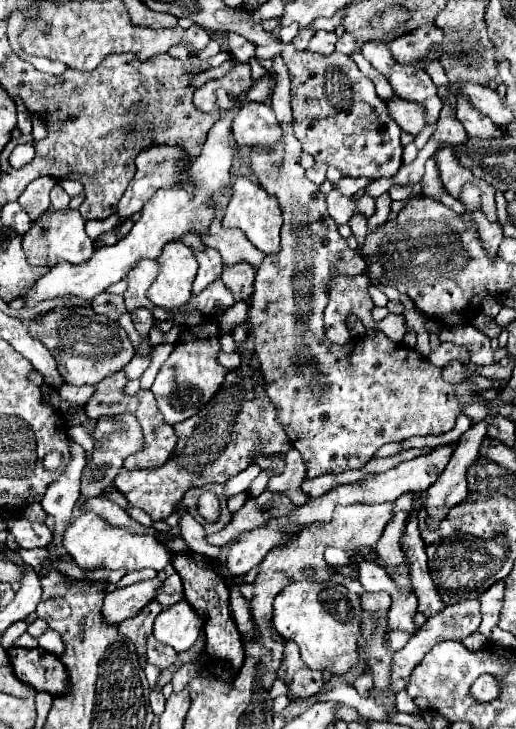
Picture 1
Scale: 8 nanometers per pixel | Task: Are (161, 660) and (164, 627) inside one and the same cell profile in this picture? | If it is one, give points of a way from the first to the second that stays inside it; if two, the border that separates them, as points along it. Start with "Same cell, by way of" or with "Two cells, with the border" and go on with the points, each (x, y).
Two cells, with the border (152, 634), (155, 636), (155, 639), (157, 639), (157, 641), (160, 641), (161, 643), (163, 643), (163, 645), (172, 647), (178, 654)

